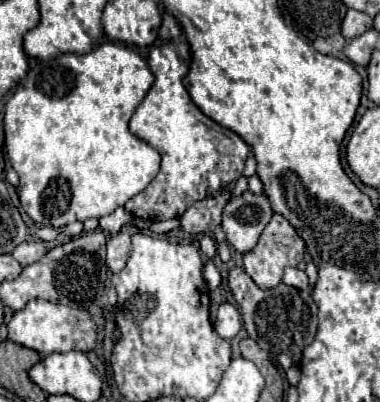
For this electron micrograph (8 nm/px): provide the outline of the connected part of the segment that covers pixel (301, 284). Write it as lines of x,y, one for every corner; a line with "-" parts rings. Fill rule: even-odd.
287,267
287,269
285,269
283,283
285,283
285,285
291,285
291,287
295,287
295,289
309,289
307,273
301,271
301,269
297,269
297,267

